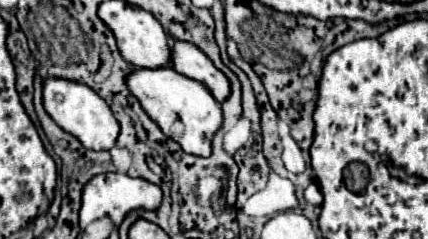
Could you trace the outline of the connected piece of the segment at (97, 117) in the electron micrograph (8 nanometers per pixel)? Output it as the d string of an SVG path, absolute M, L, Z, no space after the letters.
M44 79L44 107L48 115L70 135L80 139L86 149L104 151L116 145L116 137L120 133L120 125L108 107L108 103L94 93L88 85L66 81L66 79Z

